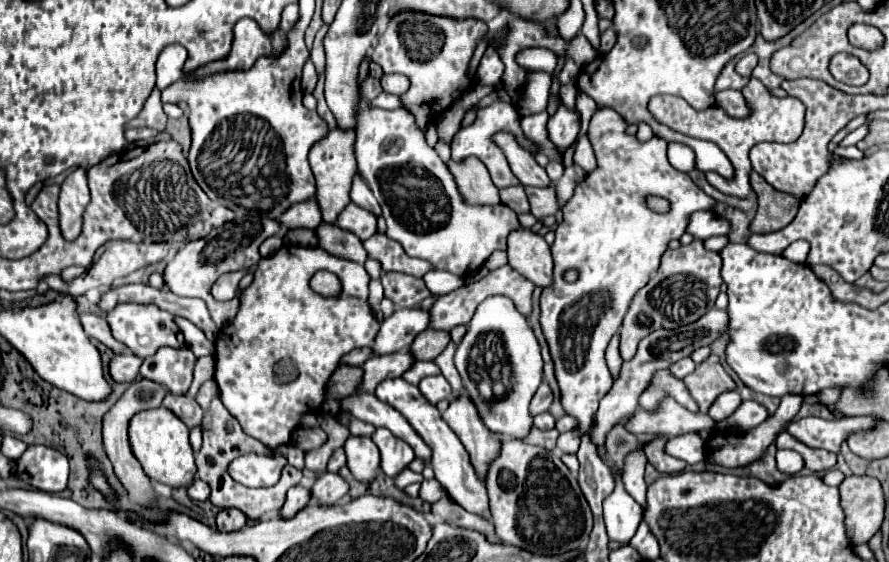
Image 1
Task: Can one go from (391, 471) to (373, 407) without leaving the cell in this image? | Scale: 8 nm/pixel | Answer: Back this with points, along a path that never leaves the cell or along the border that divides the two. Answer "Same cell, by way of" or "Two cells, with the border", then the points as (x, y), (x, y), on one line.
Two cells, with the border (375, 428), (389, 429), (394, 434), (394, 437), (398, 437), (398, 439), (408, 443), (414, 450), (415, 458)

